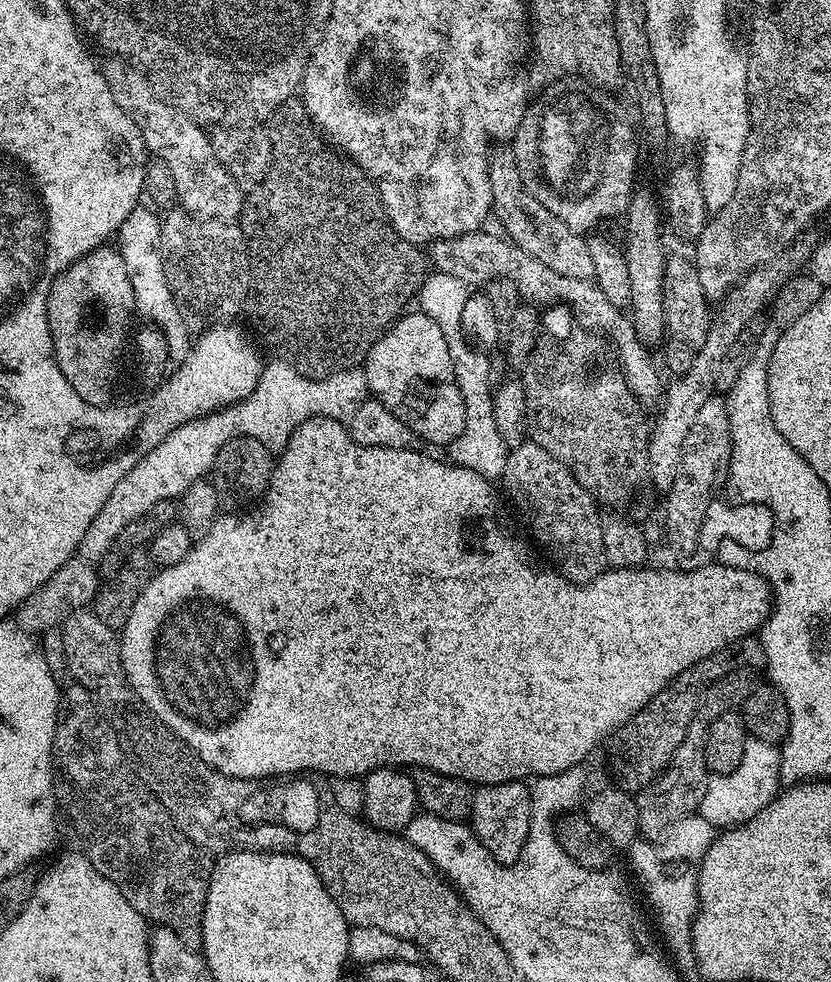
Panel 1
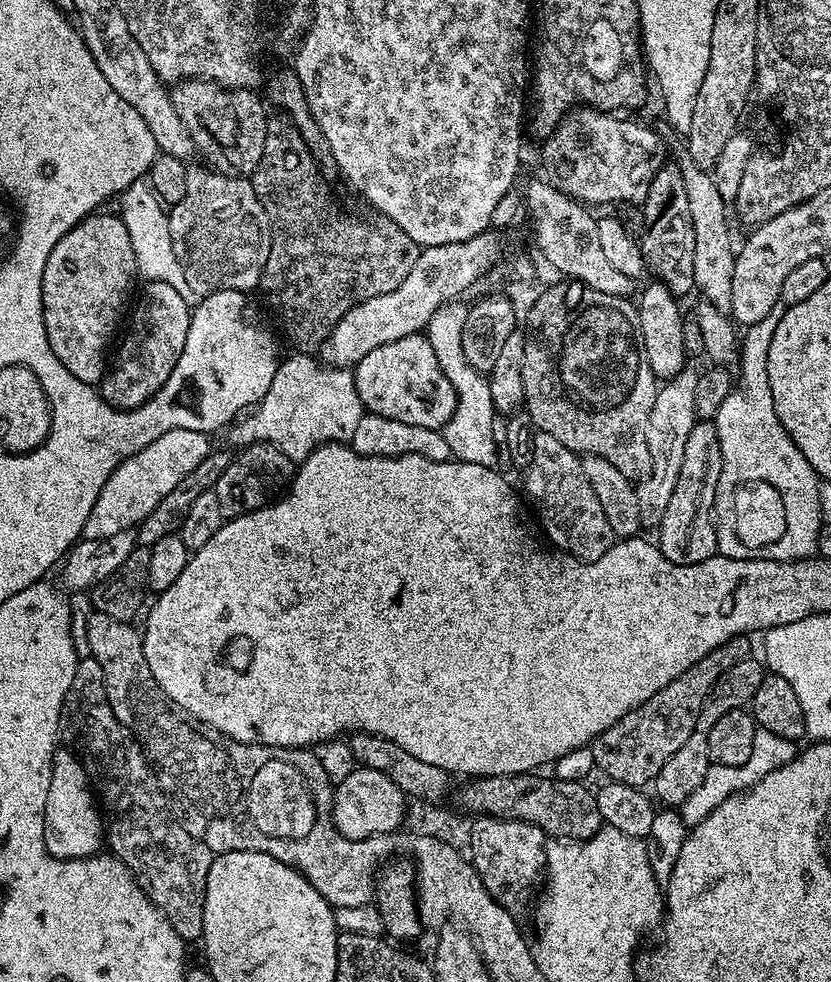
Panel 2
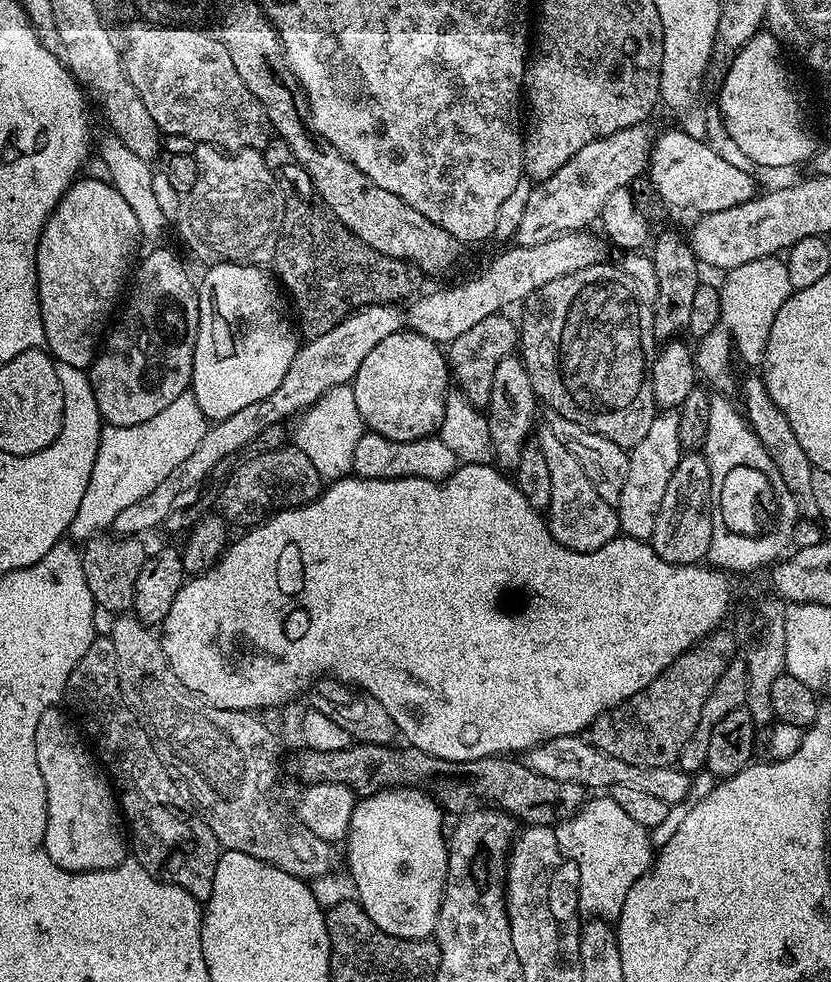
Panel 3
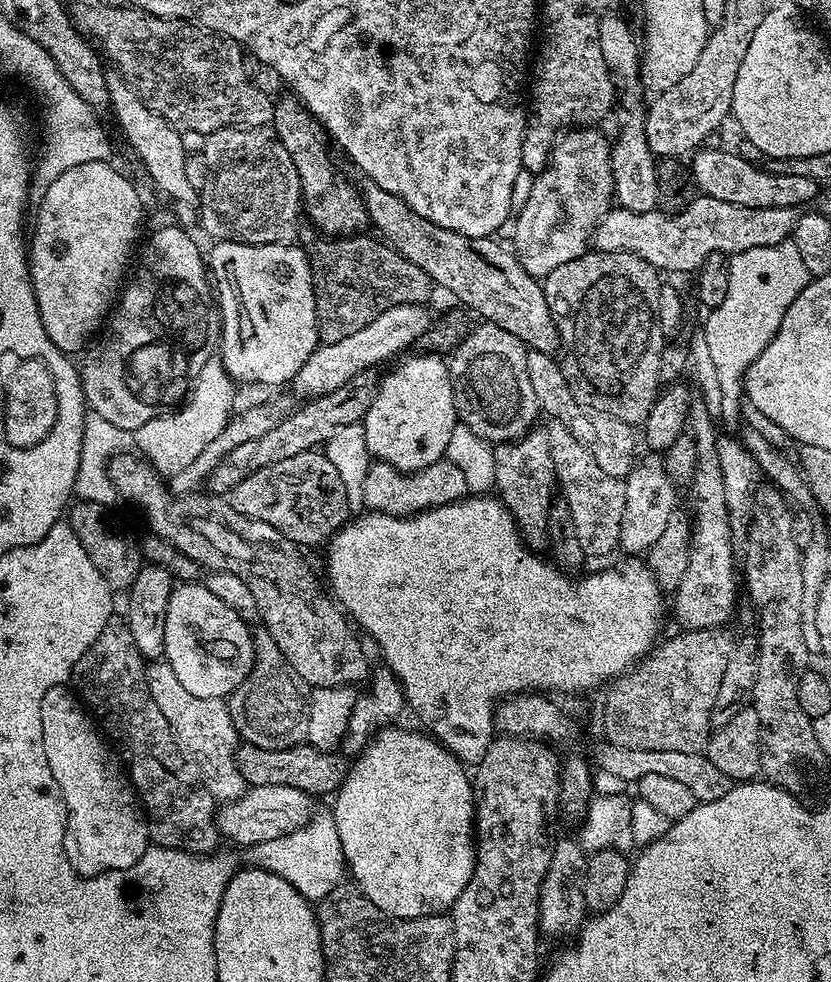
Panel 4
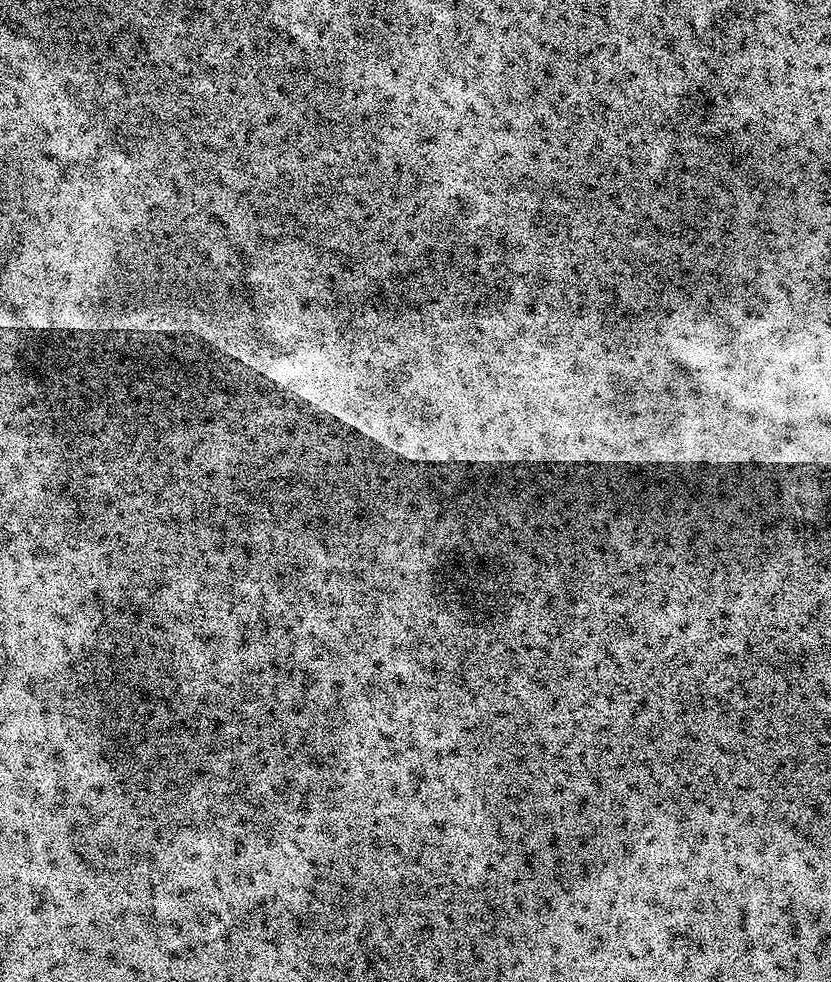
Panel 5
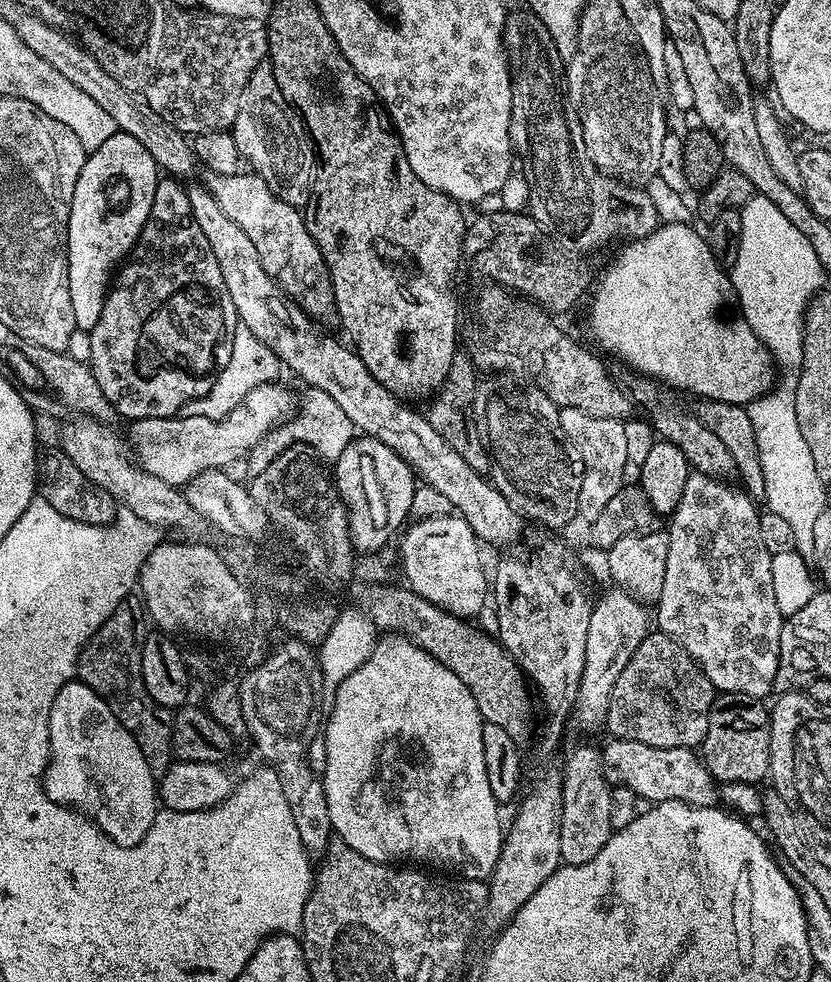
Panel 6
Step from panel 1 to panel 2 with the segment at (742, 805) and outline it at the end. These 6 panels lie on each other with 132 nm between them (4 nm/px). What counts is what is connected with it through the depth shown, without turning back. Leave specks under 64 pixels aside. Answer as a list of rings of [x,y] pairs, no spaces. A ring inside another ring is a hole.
[[[757,727],[754,734],[754,750],[750,750],[750,758],[746,758],[746,762],[742,762],[742,766],[722,766],[709,763],[706,778],[702,778],[702,786],[698,786],[698,790],[694,790],[694,794],[690,794],[690,798],[686,798],[686,802],[679,805],[678,811],[685,825],[691,826],[702,822],[715,808],[722,806],[722,802],[726,802],[726,798],[739,796],[740,793],[748,791],[759,780],[766,778],[766,774],[786,766],[791,760],[796,759],[797,755],[797,741],[778,738],[778,734],[770,734],[770,730]]]

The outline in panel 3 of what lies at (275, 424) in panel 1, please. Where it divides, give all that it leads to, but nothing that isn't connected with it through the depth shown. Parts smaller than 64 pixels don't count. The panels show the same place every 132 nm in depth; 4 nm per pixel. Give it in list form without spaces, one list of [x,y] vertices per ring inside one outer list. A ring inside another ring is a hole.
[[[351,384],[331,388],[325,396],[318,398],[299,413],[295,424],[295,448],[306,454],[310,462],[314,462],[314,470],[318,470],[318,474],[325,481],[343,480],[352,472],[354,450],[357,449],[358,440],[364,436],[366,429],[362,414],[358,414],[358,402],[354,402]],[[191,391],[183,392],[166,406],[166,410],[154,414],[154,418],[146,418],[146,422],[138,422],[138,426],[101,427],[94,470],[90,470],[86,494],[82,494],[82,503],[67,531],[73,541],[84,542],[111,529],[114,518],[118,518],[126,506],[146,498],[158,482],[164,481],[194,454],[194,450],[198,450],[198,442],[202,442],[210,424],[201,401],[199,404],[192,395]]]

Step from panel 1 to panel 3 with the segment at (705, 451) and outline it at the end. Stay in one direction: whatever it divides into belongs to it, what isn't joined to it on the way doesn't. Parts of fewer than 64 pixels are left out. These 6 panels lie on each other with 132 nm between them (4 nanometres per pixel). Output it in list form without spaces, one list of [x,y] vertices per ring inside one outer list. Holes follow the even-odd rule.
[[[699,451],[681,455],[670,483],[666,486],[666,498],[662,498],[662,510],[658,510],[658,522],[651,538],[652,549],[667,564],[698,564],[707,557],[712,541],[712,509],[714,493],[708,460]]]

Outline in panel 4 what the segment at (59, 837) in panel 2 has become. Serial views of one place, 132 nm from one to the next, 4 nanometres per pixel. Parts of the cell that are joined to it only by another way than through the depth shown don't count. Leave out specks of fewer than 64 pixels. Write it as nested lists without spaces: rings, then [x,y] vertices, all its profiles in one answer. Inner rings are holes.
[[[55,698],[42,701],[40,709],[42,746],[46,746],[46,762],[50,762],[50,774],[54,774],[54,782],[58,782],[60,797],[68,811],[64,823],[64,853],[70,866],[85,878],[100,878],[106,872],[117,872],[134,866],[134,862],[138,862],[138,858],[142,858],[144,851],[150,847],[150,841],[147,827],[140,826],[137,832],[132,829],[136,812],[138,816],[138,796],[126,775],[124,764],[91,719],[67,720],[64,717],[63,702]]]

